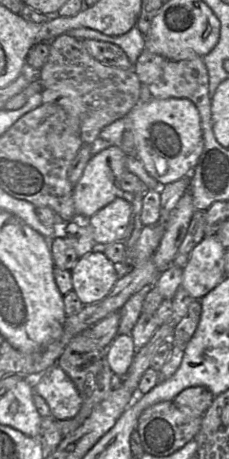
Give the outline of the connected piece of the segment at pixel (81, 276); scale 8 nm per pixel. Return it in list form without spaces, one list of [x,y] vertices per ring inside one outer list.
[[[102,248],[82,256],[71,270],[73,290],[84,305],[105,298],[121,275],[121,269],[104,254]]]

